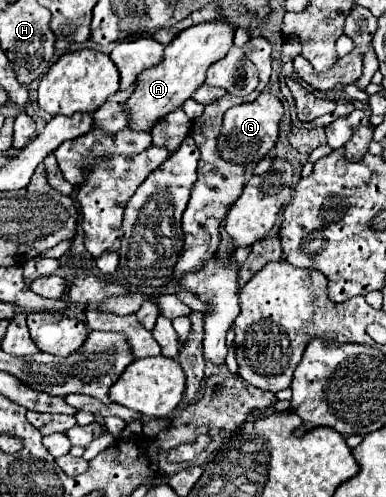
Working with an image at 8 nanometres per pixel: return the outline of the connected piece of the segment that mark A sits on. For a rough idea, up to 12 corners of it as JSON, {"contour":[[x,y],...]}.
{"contour":[[214,19],[178,33],[126,101],[130,127],[182,107],[232,47]]}

